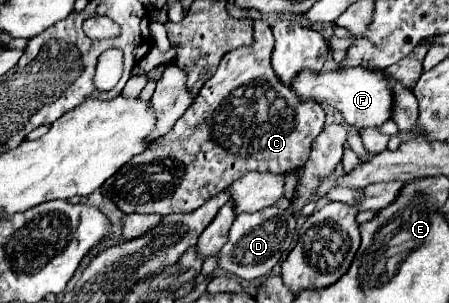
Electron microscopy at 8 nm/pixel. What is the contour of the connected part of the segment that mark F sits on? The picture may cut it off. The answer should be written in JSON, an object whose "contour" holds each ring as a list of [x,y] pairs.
{"contour":[[[337,68],[329,72],[301,70],[291,82],[291,90],[299,96],[301,102],[315,100],[335,106],[343,114],[345,122],[357,128],[379,126],[391,118],[391,88],[387,80],[381,78],[381,74],[365,68]]]}

